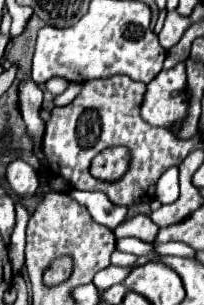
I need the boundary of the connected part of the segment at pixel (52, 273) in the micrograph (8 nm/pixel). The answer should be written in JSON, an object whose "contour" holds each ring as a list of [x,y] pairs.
{"contour":[[[59,256],[45,270],[43,282],[45,282],[45,286],[57,286],[59,282],[65,282],[65,278],[69,278],[71,272],[73,272],[73,260],[71,260],[71,256]]]}

